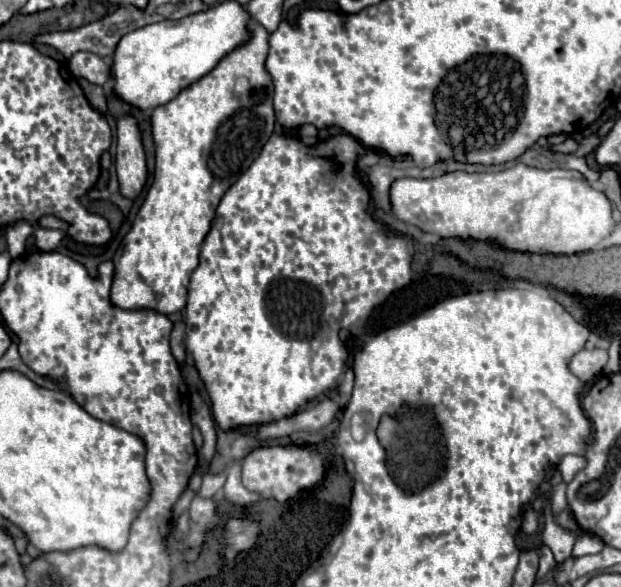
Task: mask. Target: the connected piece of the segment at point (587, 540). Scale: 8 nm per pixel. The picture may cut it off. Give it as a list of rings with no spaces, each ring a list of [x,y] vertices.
[[[585,533],[584,536],[577,539],[573,547],[572,557],[578,558],[584,555],[599,553],[604,545],[604,542],[597,536]]]

